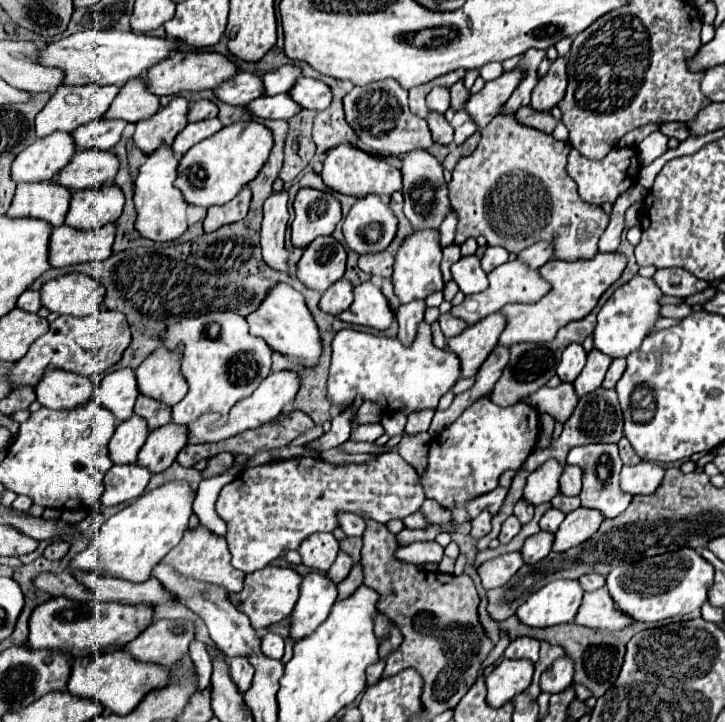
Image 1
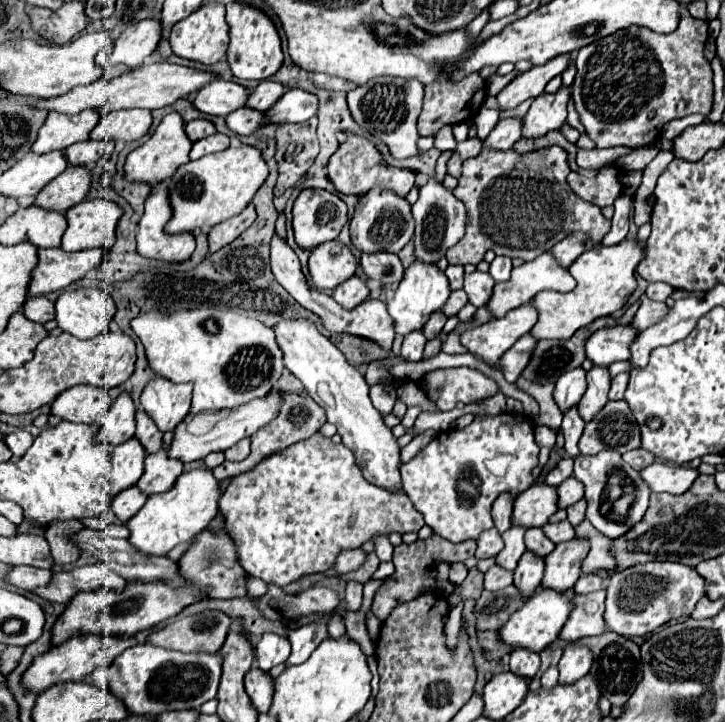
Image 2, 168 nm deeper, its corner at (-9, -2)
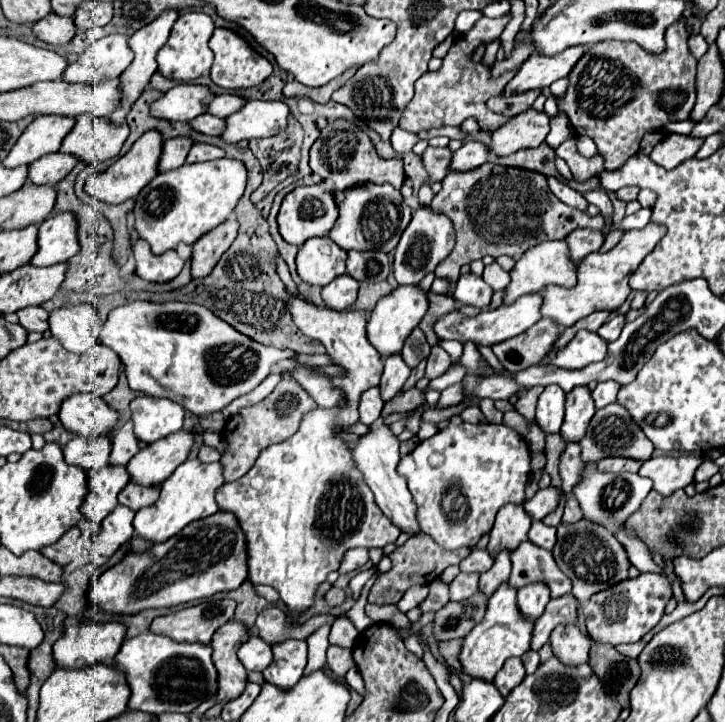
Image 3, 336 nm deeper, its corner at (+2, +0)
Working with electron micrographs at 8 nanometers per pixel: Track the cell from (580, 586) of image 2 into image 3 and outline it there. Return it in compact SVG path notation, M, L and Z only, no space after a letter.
M532 542L520 544L516 552L510 556L512 560L512 574L510 586L520 590L534 582L544 582L550 588L550 598L558 598L570 592L570 580L560 572L552 554L544 548L536 548Z

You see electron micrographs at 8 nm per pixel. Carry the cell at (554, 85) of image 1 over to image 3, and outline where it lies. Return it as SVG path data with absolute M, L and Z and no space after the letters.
M526 110L514 116L504 128L492 132L490 154L494 156L510 156L522 148L536 148L544 142L550 132L550 120L544 112Z

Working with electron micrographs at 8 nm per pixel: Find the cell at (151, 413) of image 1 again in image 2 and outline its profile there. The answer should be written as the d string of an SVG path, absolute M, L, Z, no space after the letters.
M143 410L137 412L137 432L135 436L141 440L141 444L145 446L145 450L157 452L163 446L163 432L157 428L157 424L151 420L151 416Z

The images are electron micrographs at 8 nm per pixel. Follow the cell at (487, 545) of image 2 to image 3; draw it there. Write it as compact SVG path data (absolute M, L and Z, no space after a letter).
M474 548L472 554L460 562L460 572L466 572L466 574L478 572L478 574L482 574L482 572L486 572L488 568L492 568L492 564L494 564L494 562L492 562L492 558L488 556L488 550L478 550L478 548Z

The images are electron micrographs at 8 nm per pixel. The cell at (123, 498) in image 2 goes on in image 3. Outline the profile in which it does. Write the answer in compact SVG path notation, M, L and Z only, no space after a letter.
M116 506L112 516L104 520L100 534L94 538L94 546L100 556L110 558L122 544L126 544L132 538L134 534L132 518L134 518L134 512L130 508Z

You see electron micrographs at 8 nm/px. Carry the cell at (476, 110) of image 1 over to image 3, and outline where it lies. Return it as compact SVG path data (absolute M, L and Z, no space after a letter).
M570 46L554 56L534 52L522 64L512 82L508 82L508 92L504 96L510 96L514 92L528 92L534 88L548 88L552 82L566 78L586 50L588 46Z

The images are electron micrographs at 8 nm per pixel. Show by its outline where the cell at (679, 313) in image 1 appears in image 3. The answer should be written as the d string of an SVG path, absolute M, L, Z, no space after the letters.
M614 316L612 320L608 320L600 330L598 330L598 336L602 338L602 340L606 340L606 342L614 342L616 338L618 338L618 334L622 332L622 328L624 328L624 316Z

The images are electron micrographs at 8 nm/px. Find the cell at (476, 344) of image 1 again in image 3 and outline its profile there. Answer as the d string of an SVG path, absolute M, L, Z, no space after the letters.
M542 292L536 294L524 294L520 296L520 300L512 302L512 304L502 304L496 310L482 310L478 316L464 316L458 308L440 316L434 322L434 332L438 334L440 340L458 340L458 342L466 342L472 340L474 344L482 344L482 346L494 346L502 340L514 338L518 334L522 334L524 330L528 330L530 326L534 326L542 314L540 314L540 306L542 306Z

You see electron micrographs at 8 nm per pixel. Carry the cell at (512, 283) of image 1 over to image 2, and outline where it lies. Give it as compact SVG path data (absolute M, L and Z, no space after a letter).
M549 252L541 254L539 258L531 260L531 262L523 262L519 268L513 268L511 278L507 282L499 282L493 288L493 296L491 300L485 304L485 308L493 314L493 318L505 316L509 310L519 308L523 304L527 304L537 292L541 290L555 290L555 292L571 292L575 288L575 280L571 278L571 274L567 272L567 268L561 268Z

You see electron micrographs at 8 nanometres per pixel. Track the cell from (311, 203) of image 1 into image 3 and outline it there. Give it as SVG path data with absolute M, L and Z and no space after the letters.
M298 186L290 194L286 194L282 208L278 212L278 228L282 238L288 244L302 246L308 238L326 236L338 218L338 206L334 202L334 194L326 192L322 186Z

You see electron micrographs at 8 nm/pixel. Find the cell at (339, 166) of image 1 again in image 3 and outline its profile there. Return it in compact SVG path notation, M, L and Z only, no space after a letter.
M332 120L326 124L326 128L320 130L318 140L310 148L310 168L314 174L318 174L324 180L332 180L336 190L348 190L356 184L376 182L376 184L392 184L394 188L400 188L404 182L404 168L400 158L384 160L374 150L372 140L368 134L358 128L354 122L348 120Z

